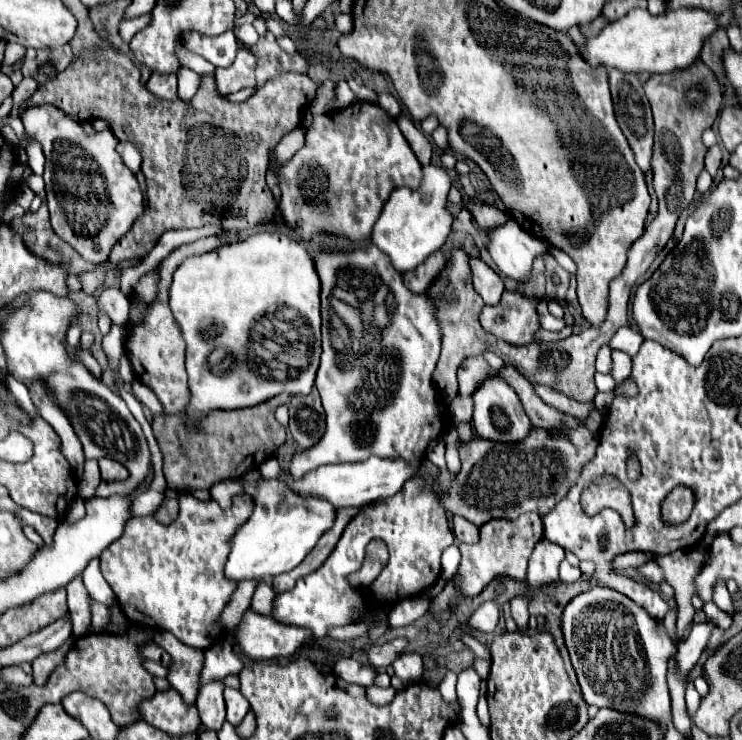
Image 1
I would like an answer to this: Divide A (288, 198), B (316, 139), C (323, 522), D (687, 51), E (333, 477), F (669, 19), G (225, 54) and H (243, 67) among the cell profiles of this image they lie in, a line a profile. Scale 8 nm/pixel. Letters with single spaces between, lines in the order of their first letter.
A B
C
D F
E
G
H

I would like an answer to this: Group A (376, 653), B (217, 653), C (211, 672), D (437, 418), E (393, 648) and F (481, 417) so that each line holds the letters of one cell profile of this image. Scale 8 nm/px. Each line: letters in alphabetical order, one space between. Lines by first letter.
A E
B C
D
F

